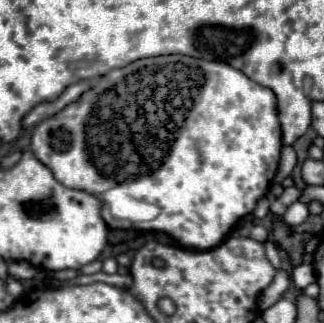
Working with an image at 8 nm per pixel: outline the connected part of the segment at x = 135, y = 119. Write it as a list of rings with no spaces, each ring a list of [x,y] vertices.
[[[169,54],[169,56],[157,56],[157,58],[143,58],[137,62],[127,64],[125,68],[111,70],[109,74],[101,76],[95,80],[93,90],[85,92],[77,102],[69,104],[65,110],[59,114],[43,120],[33,128],[31,136],[31,150],[35,156],[53,170],[53,176],[69,188],[75,190],[85,190],[93,196],[101,196],[109,188],[123,184],[127,186],[127,192],[135,200],[143,200],[149,204],[161,206],[161,214],[153,222],[141,222],[141,230],[153,230],[153,232],[165,232],[171,238],[175,238],[183,248],[191,250],[211,250],[219,246],[235,228],[235,224],[251,214],[271,186],[271,180],[277,174],[279,168],[279,156],[281,156],[281,124],[277,116],[277,98],[269,88],[257,86],[251,78],[247,78],[241,70],[235,70],[233,66],[225,62],[211,62],[211,60],[199,60],[193,56],[183,56],[183,54]]]

